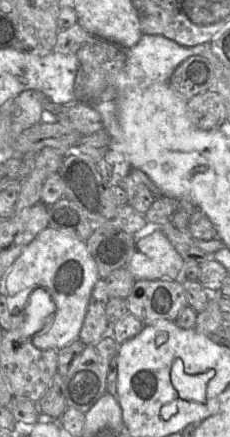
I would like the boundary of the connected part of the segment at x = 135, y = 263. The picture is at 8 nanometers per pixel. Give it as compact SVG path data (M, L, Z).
M158 229L139 238L126 267L136 280L176 280L184 260Z

